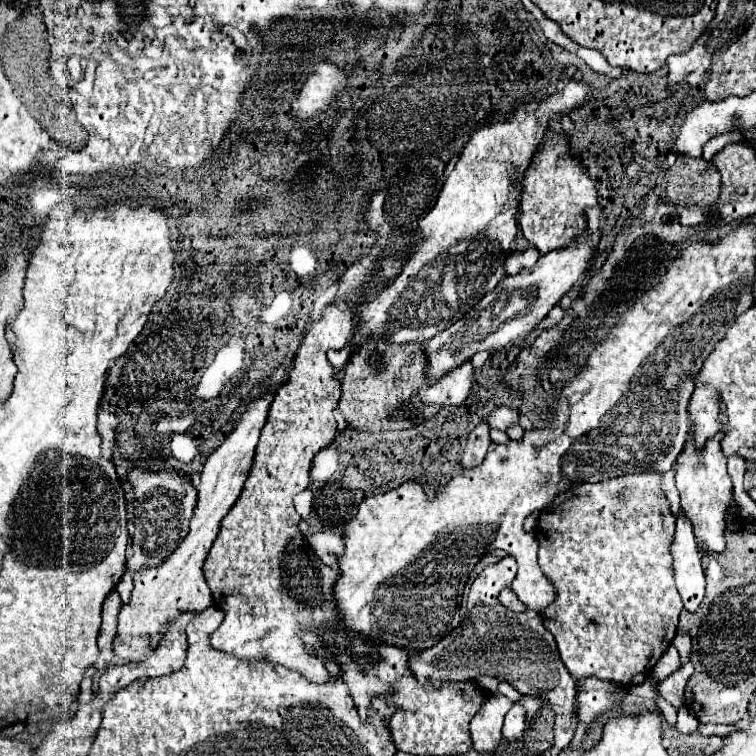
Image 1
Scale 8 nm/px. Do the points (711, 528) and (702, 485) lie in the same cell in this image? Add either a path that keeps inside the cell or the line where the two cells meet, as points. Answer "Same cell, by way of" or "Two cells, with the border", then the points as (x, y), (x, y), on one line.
Same cell, by way of (715, 505)

